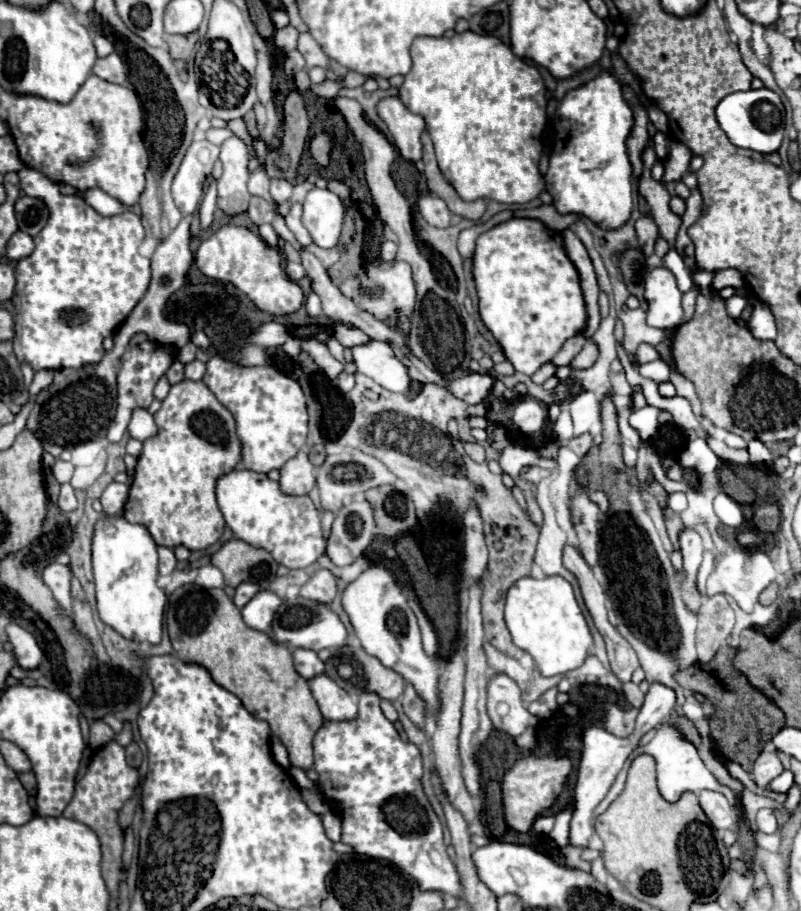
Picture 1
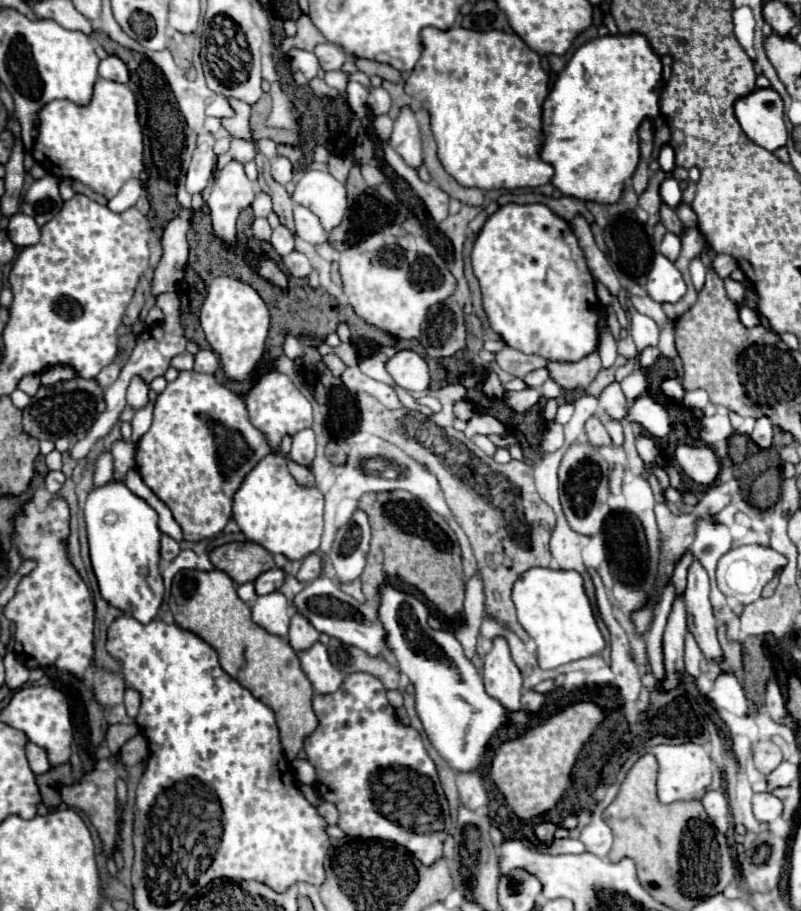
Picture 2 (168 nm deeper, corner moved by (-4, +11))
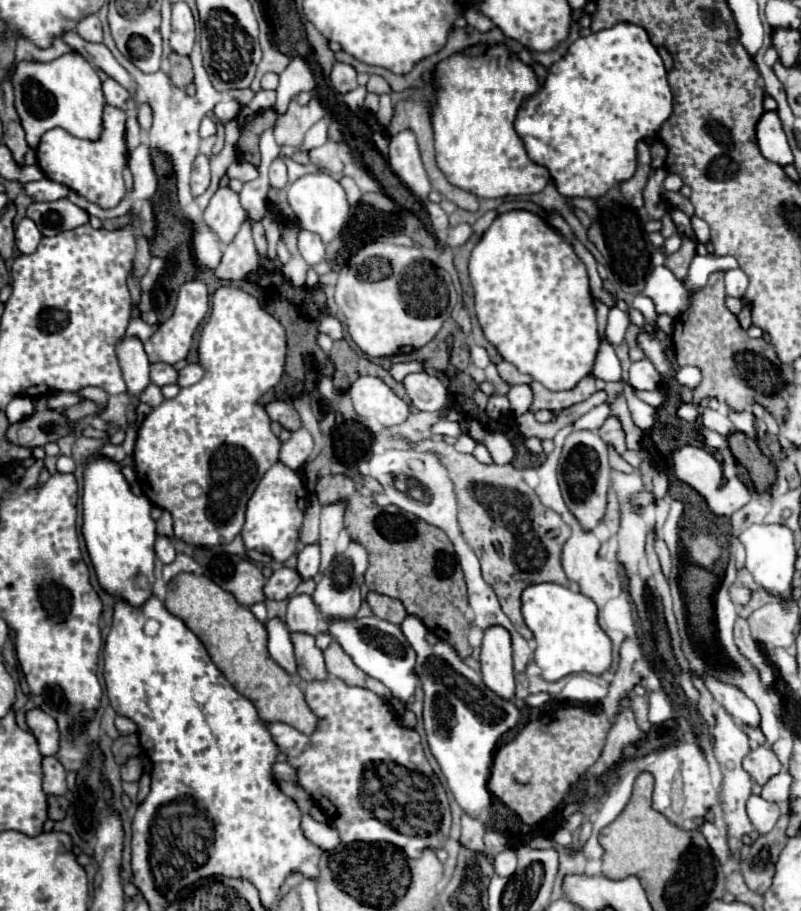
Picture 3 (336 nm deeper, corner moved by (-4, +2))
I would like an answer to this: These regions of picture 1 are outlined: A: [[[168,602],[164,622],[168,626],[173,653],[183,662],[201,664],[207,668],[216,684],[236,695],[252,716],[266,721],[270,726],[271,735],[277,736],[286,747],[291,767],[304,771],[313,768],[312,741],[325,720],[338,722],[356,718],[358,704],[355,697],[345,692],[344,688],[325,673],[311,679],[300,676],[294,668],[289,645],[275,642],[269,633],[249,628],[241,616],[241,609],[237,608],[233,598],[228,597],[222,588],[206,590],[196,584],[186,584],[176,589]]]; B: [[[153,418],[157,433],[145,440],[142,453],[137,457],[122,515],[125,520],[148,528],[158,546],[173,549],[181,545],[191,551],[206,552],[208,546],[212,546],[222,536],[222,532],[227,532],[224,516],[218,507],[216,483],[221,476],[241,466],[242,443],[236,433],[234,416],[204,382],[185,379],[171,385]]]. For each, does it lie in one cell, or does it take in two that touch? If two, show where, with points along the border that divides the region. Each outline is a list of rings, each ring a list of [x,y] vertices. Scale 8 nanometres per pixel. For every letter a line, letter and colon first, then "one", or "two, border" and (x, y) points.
A: two, border (307, 679), (307, 686), (317, 703), (319, 712), (325, 719)
B: one

